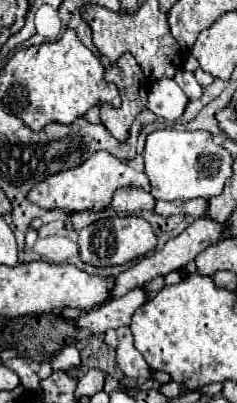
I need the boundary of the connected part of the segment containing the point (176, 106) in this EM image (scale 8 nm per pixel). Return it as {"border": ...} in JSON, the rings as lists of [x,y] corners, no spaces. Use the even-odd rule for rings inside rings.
{"border":[[[170,78],[156,80],[148,92],[148,110],[168,122],[176,122],[184,114],[186,104],[188,96]]]}

